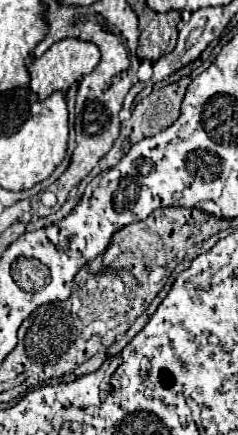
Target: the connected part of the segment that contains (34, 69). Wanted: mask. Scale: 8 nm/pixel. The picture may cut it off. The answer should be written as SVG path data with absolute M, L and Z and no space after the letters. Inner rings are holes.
M63 38L55 42L43 56L33 58L33 62L29 64L31 90L39 94L39 100L45 100L55 90L67 92L73 82L79 82L83 76L95 70L95 66L99 64L99 58L101 58L101 52L97 44L81 40L81 38Z

